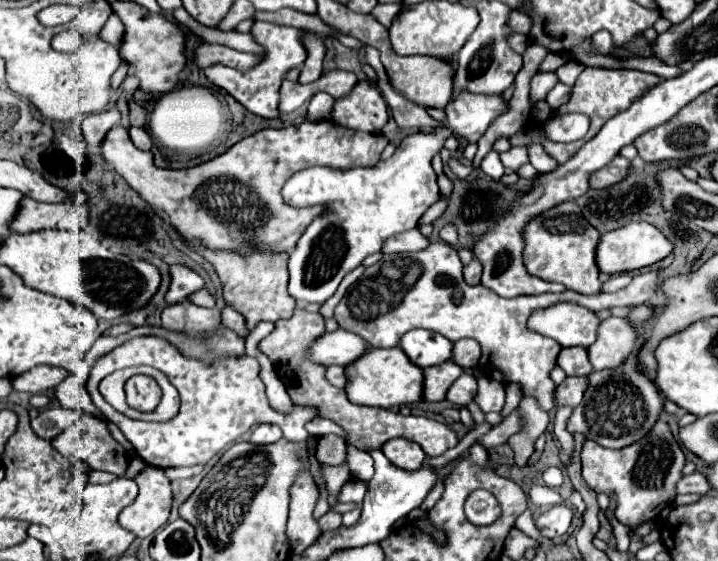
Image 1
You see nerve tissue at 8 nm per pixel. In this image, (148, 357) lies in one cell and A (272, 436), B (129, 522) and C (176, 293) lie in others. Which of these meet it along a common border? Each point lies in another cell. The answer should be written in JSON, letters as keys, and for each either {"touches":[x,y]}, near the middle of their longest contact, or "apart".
{"A":{"touches":[273,423]},"B":{"touches":[156,467]},"C":"apart"}

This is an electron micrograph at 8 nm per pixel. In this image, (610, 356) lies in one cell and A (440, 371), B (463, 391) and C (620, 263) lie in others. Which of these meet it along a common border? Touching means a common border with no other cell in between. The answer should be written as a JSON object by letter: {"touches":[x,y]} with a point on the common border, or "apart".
{"A":"apart","B":"apart","C":"apart"}

